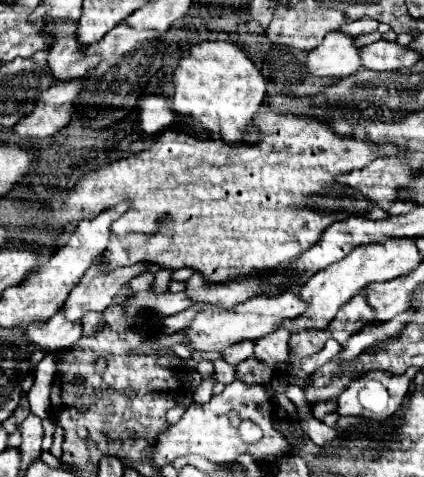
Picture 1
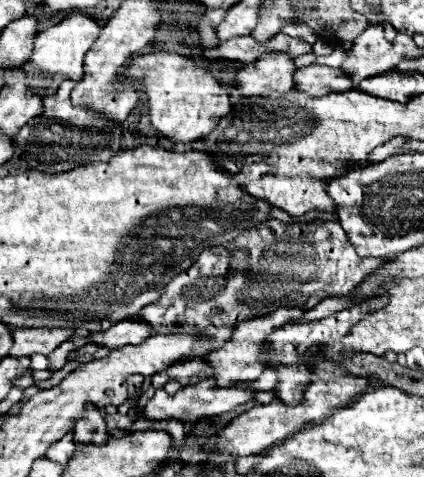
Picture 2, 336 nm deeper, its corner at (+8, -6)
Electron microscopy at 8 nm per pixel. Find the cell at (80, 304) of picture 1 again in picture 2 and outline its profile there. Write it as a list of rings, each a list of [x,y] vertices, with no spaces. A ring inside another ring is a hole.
[[[14,329],[14,347],[10,349],[12,357],[30,357],[34,353],[50,355],[62,341],[72,337],[70,329]]]

